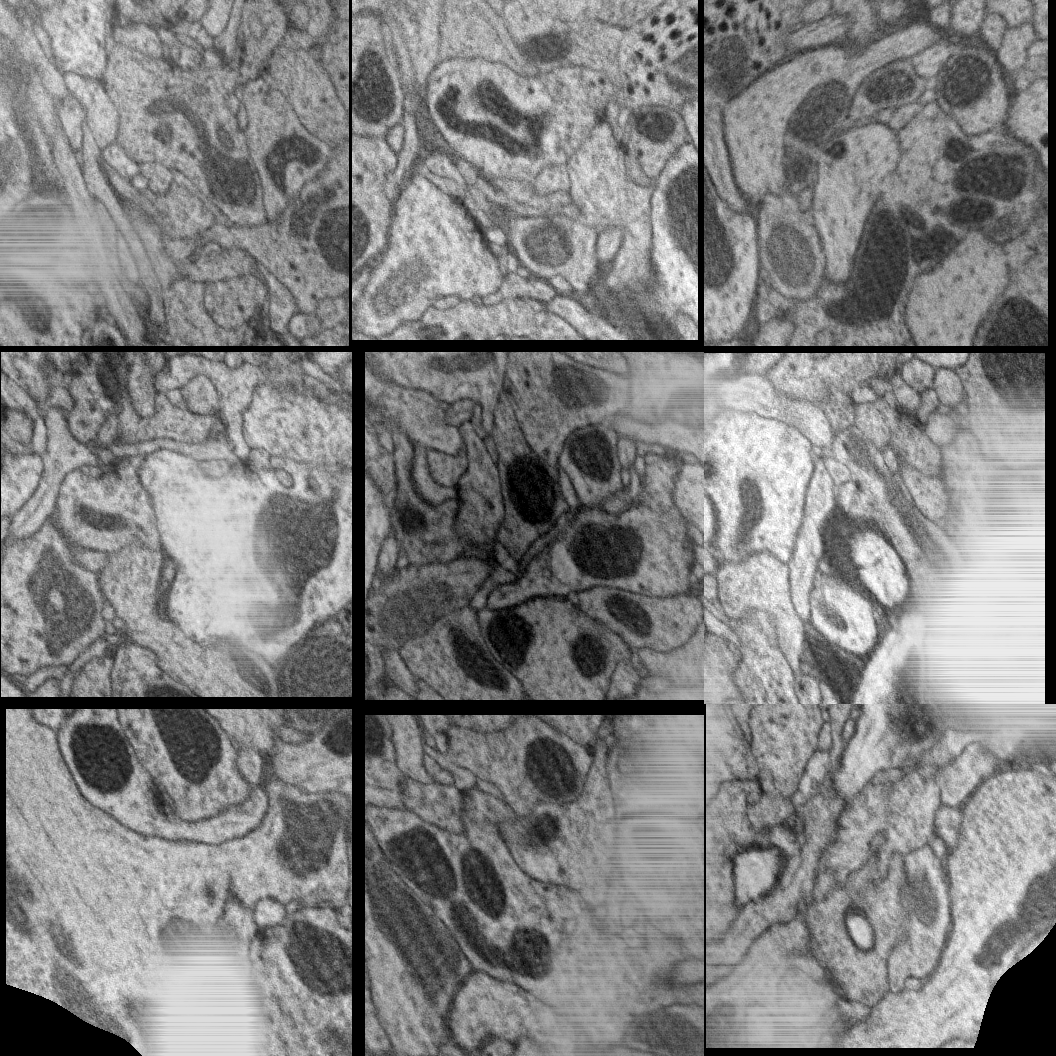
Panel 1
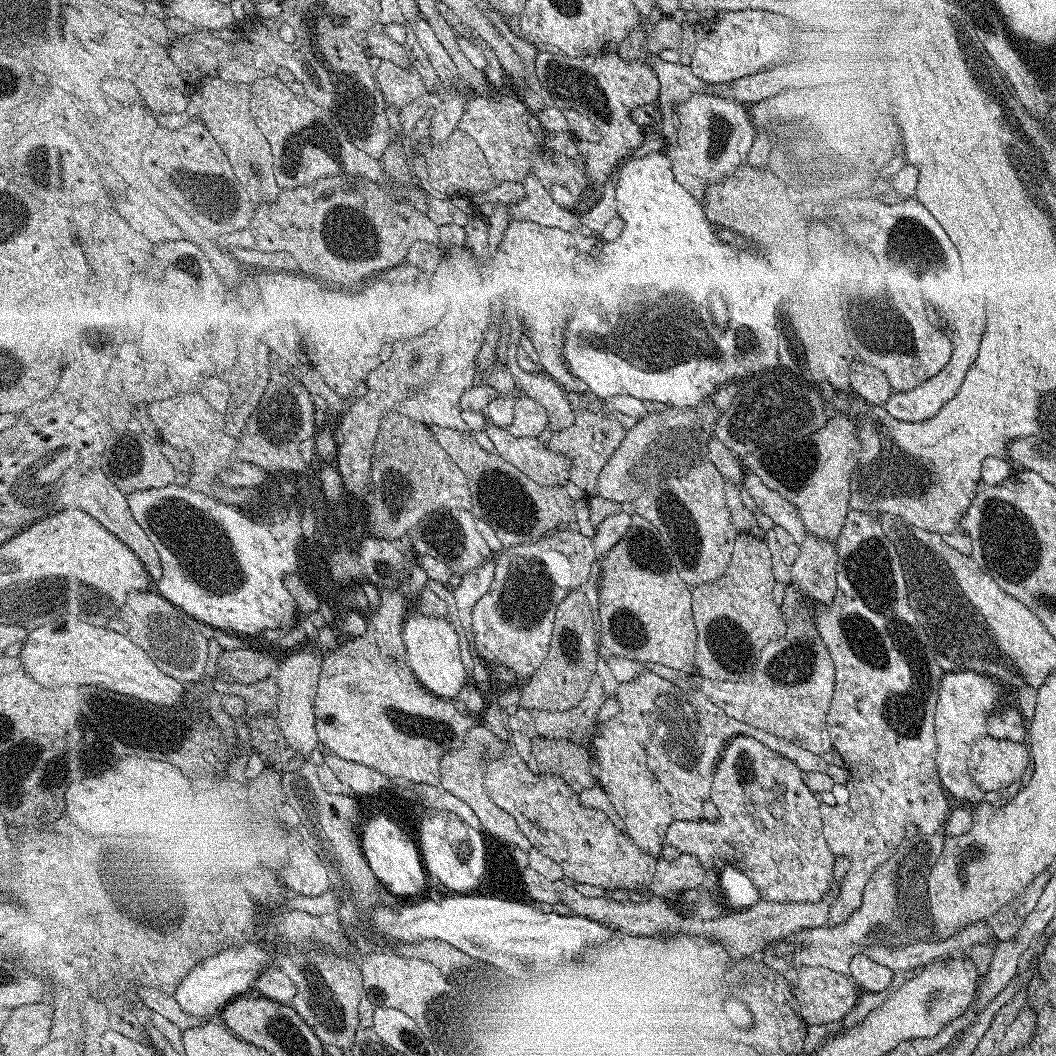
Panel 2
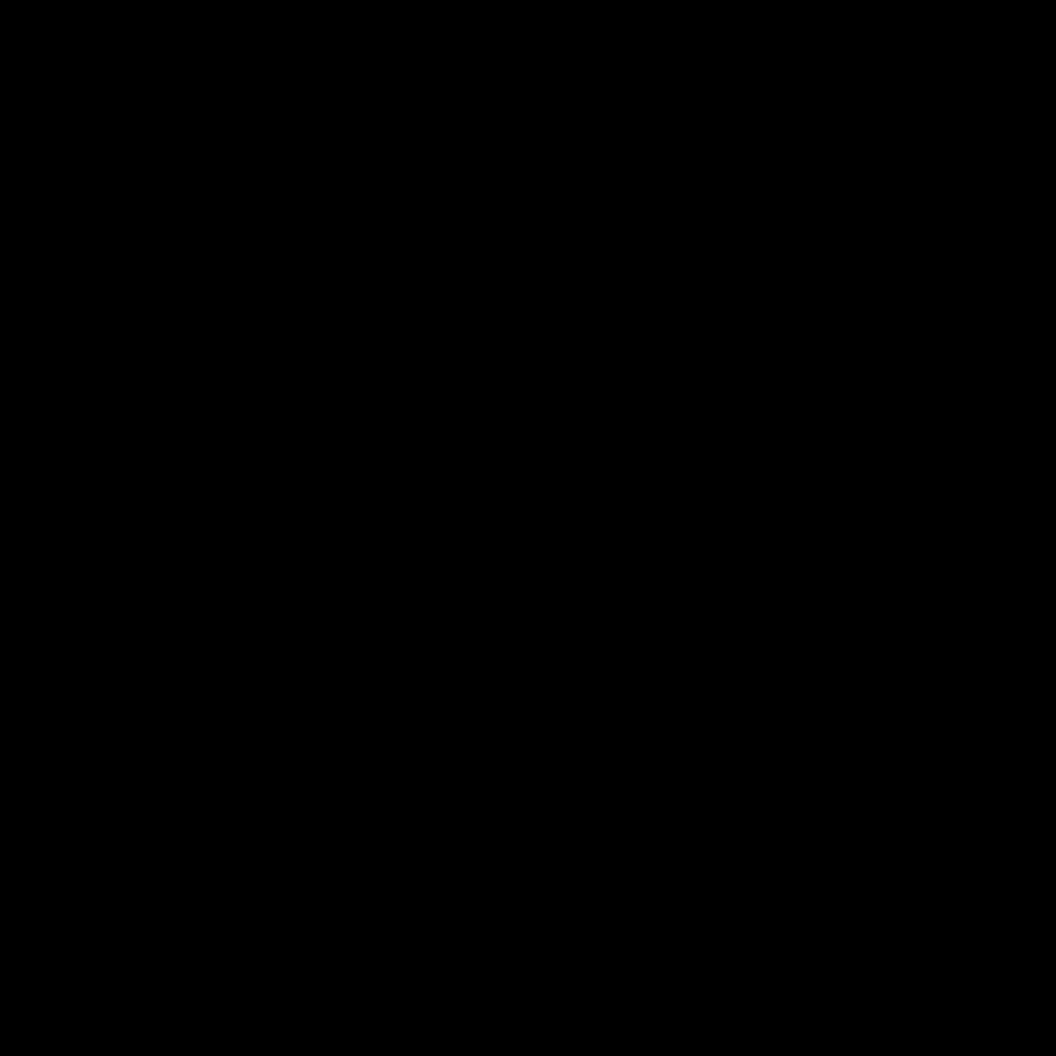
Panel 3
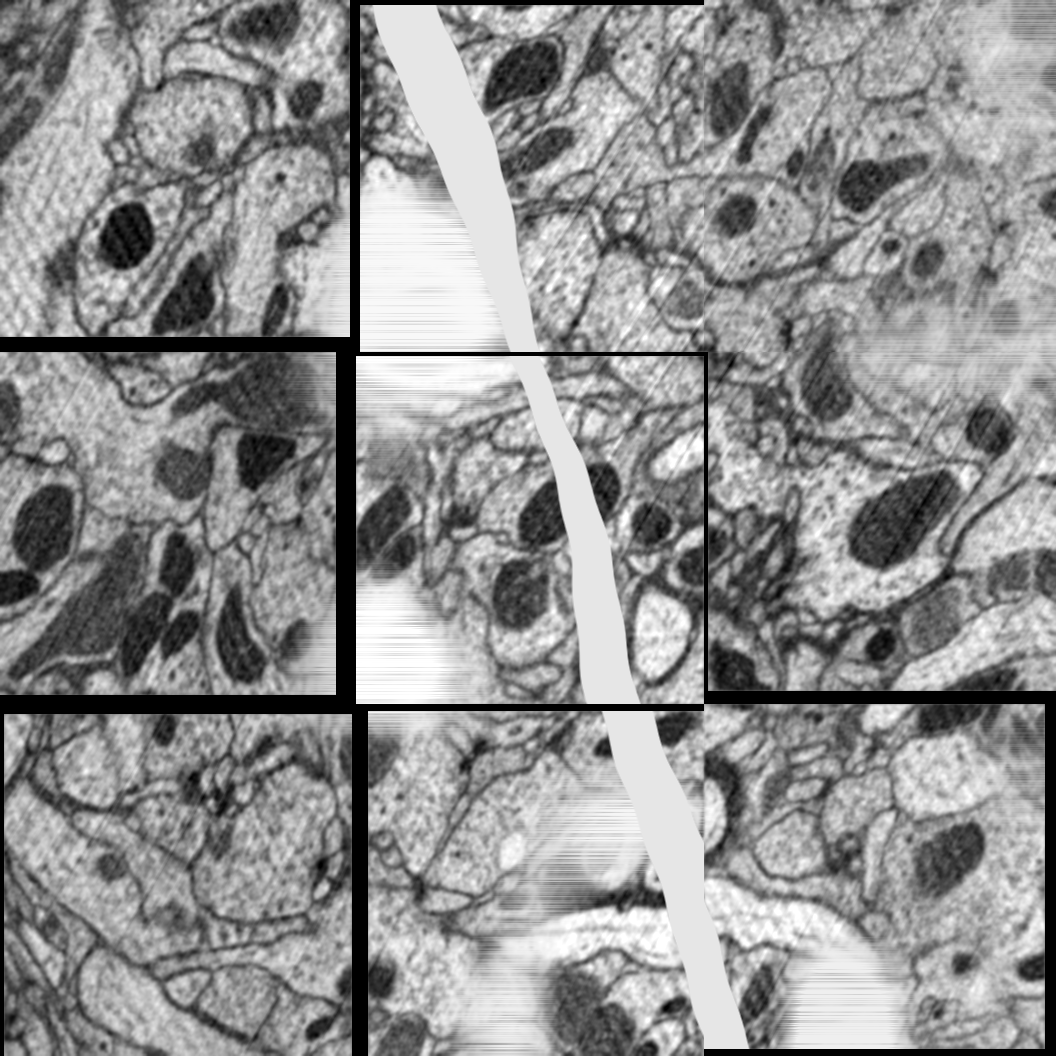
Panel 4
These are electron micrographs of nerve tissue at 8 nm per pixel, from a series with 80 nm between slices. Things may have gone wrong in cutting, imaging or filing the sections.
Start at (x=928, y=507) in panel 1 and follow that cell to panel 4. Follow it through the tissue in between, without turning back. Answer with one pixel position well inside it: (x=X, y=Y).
(x=799, y=845)

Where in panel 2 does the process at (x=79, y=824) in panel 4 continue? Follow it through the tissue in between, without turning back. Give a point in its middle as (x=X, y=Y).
(x=896, y=909)

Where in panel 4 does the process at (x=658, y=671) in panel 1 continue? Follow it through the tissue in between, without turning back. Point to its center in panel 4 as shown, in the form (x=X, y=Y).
(x=485, y=734)

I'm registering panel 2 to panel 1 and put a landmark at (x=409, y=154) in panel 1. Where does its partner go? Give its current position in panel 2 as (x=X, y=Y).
(x=252, y=259)

